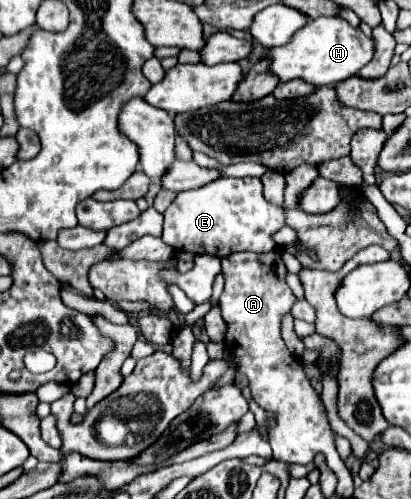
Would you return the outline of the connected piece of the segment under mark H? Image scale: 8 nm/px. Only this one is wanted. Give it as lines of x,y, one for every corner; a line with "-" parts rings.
319,16
309,20
295,36
271,50
271,72
277,74
281,80
291,78
307,78
313,86
335,86
341,80
355,76
365,64
371,62
375,54
375,40
365,36
361,28
351,26
341,16

